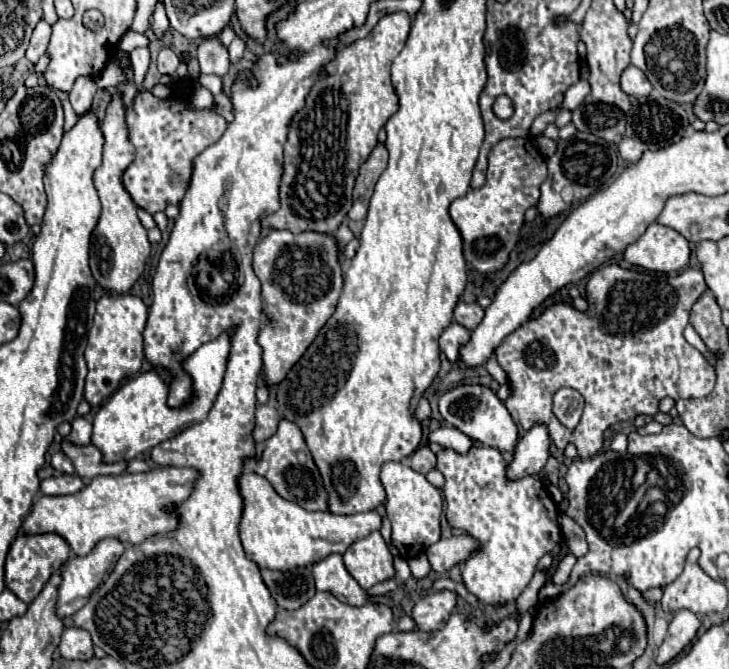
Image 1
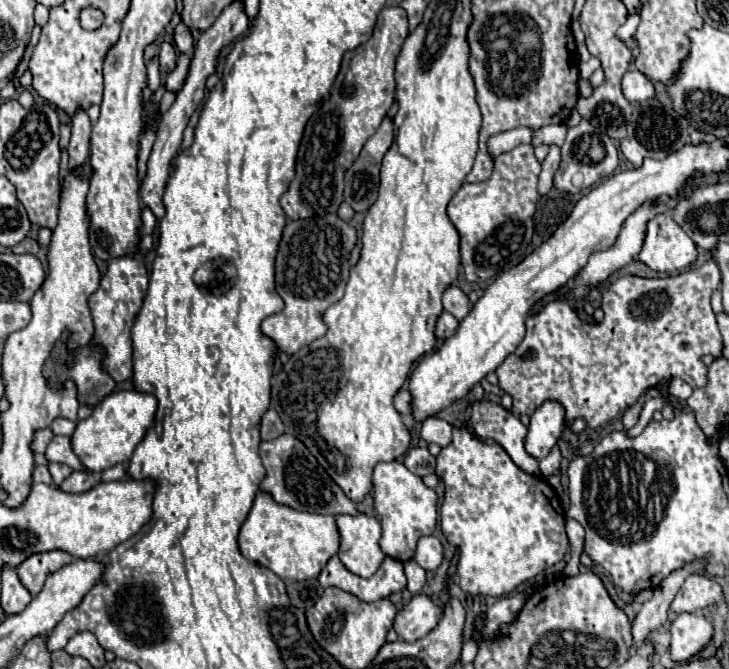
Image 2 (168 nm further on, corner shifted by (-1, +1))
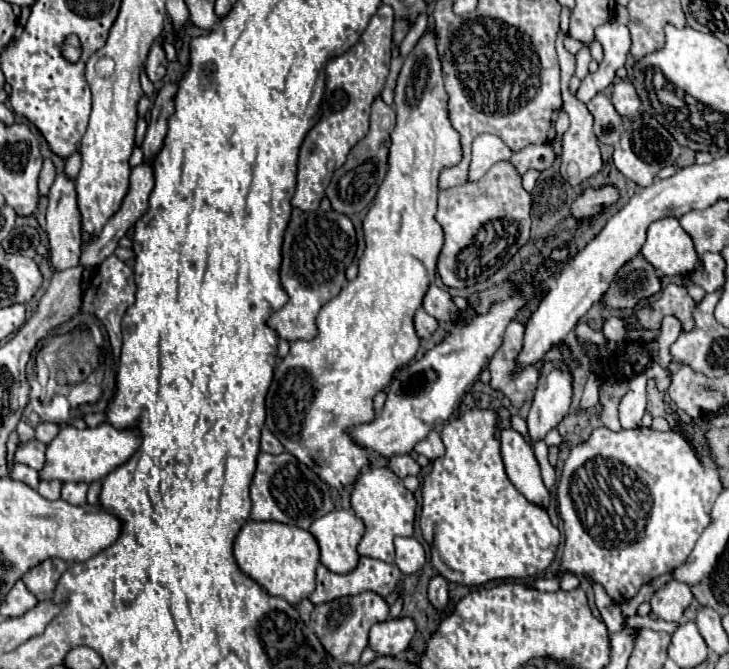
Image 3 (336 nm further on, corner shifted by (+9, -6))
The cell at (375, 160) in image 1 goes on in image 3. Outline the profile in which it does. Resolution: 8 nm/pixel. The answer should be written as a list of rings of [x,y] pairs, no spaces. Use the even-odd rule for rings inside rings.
[[[380,96],[372,102],[370,112],[370,130],[368,134],[350,150],[348,160],[344,166],[340,166],[326,188],[326,198],[330,200],[332,208],[342,214],[356,214],[362,212],[376,196],[378,186],[382,184],[386,172],[388,172],[388,148],[390,148],[390,134],[396,126],[396,112],[392,106],[384,104]]]

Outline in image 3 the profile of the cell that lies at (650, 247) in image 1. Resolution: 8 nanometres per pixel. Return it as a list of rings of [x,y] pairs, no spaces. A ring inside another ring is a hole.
[[[672,216],[650,224],[642,254],[664,276],[690,274],[700,260],[690,234],[680,226],[680,220]]]

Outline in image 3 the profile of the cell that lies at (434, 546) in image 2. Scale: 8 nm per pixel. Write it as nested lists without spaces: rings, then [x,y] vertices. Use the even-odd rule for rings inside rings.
[[[394,538],[396,546],[396,566],[402,570],[402,574],[418,572],[426,560],[426,552],[422,544],[416,538]]]

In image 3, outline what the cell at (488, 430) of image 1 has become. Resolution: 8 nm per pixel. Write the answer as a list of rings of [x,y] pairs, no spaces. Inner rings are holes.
[[[502,430],[502,458],[510,482],[522,492],[530,502],[546,508],[550,502],[550,492],[542,482],[540,466],[534,458],[532,446],[516,430]]]

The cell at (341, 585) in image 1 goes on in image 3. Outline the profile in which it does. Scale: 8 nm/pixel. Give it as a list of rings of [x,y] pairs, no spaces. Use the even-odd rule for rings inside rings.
[[[360,556],[358,566],[348,574],[334,574],[320,564],[316,572],[316,590],[312,592],[310,602],[324,604],[334,598],[362,594],[366,590],[374,590],[386,598],[396,588],[400,576],[402,572],[396,564],[368,556]]]

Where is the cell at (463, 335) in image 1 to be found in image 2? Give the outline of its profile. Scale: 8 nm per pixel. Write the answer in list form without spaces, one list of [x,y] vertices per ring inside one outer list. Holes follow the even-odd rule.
[[[442,313],[442,315],[438,317],[438,323],[436,323],[436,337],[438,337],[438,339],[448,339],[448,337],[452,337],[452,335],[456,333],[458,325],[460,325],[460,323],[458,323],[450,313]]]

